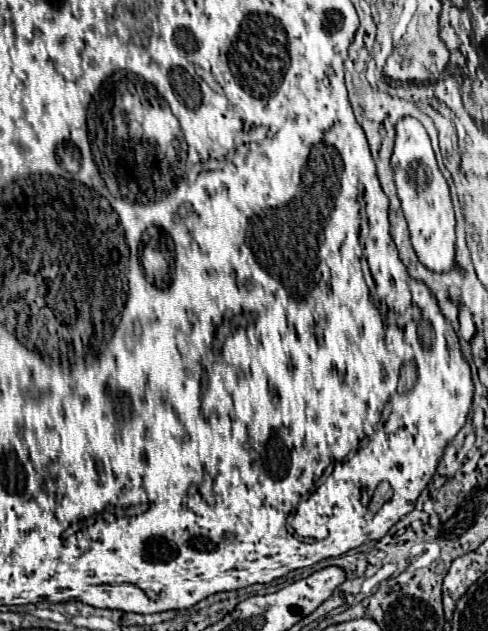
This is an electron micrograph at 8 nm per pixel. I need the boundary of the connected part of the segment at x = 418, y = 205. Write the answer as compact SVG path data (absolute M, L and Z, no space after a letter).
M403 118L397 122L395 128L397 140L391 164L395 170L395 184L401 208L409 224L413 250L423 266L427 266L429 270L449 272L455 266L455 212L451 204L449 184L437 166L431 138L425 126L415 118Z

